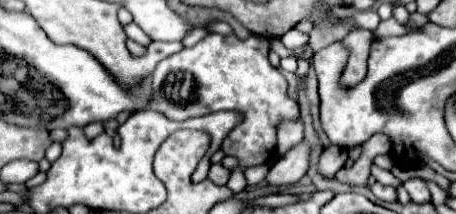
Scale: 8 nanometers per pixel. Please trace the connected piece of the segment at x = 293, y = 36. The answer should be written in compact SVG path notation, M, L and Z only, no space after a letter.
M289 30L289 32L281 38L281 42L283 42L288 49L294 49L297 48L297 46L303 46L303 44L307 42L307 36L301 34L301 32L297 32L297 30Z

